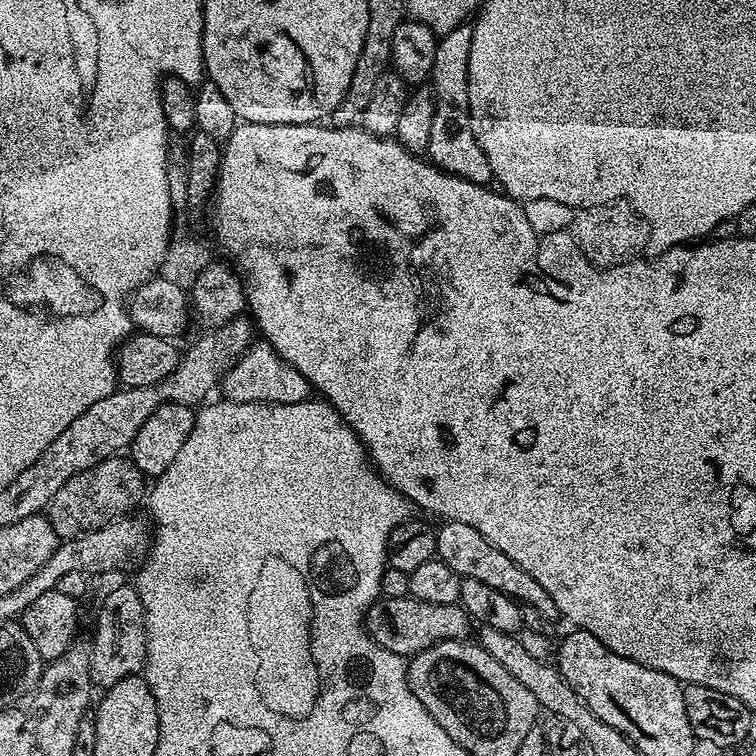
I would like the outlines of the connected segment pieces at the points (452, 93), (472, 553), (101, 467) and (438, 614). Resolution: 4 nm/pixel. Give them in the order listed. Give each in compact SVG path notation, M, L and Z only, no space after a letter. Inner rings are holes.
M465 22L454 26L454 30L443 33L436 41L434 66L430 77L432 97L436 99L436 113L430 122L426 156L439 171L448 172L456 179L465 180L474 186L488 186L494 180L490 162L486 162L486 154L474 138L468 117L468 58L471 37L472 24Z
M453 520L441 525L436 528L436 554L439 560L446 562L446 566L450 566L450 570L454 570L461 578L471 577L478 582L486 582L486 586L494 586L494 590L499 592L515 594L517 597L525 596L525 601L540 600L540 604L544 604L544 596L540 596L542 586L538 586L538 582L532 584L534 578L524 580L520 572L512 572L514 561L506 558L504 552L493 548L490 541L482 538L478 530L474 530L474 526L466 526L466 522Z
M117 454L70 478L48 503L46 515L61 541L73 540L83 532L106 526L112 520L131 513L136 499L146 488L146 477L127 455Z
M406 595L402 598L390 598L389 600L381 598L377 600L376 603L373 604L372 607L368 610L368 614L366 617L366 627L369 636L372 637L372 640L374 642L378 642L378 646L382 646L386 650L390 650L391 652L393 652L394 654L398 654L399 656L411 658L417 656L422 650L426 650L430 646L434 646L438 642L446 642L447 640L468 640L470 636L470 634L468 634L468 631L470 631L471 628L473 631L474 624L469 617L468 611L466 611L464 607L461 607L460 604L451 604L450 606L438 606L435 604L435 602L418 602L412 596Z

